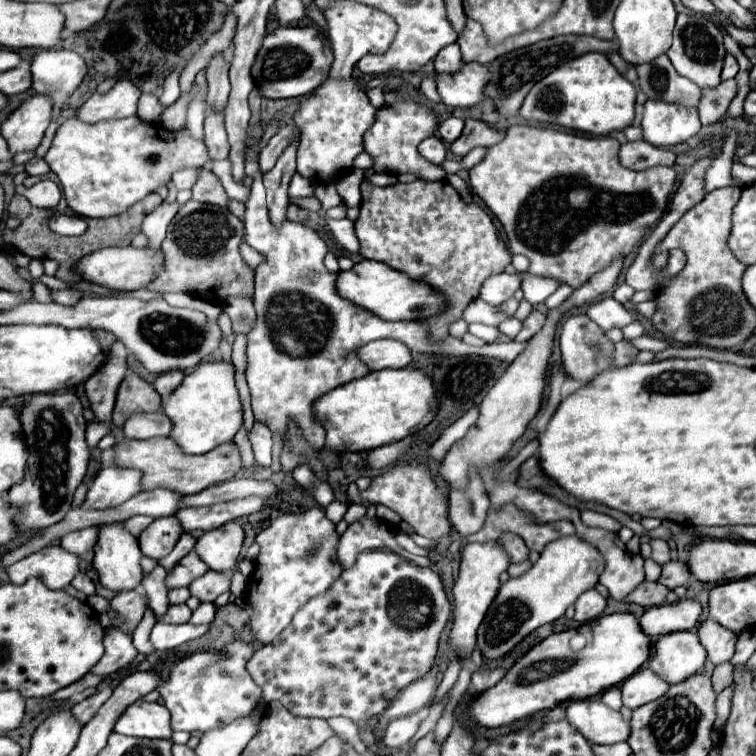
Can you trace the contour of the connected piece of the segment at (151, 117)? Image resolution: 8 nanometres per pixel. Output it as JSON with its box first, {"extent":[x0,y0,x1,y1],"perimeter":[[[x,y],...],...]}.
{"extent":[136,95,164,123],"perimeter":[[[142,95],[140,101],[138,101],[138,113],[136,117],[144,123],[158,123],[160,121],[160,115],[164,113],[164,105],[158,101],[156,95]]]}

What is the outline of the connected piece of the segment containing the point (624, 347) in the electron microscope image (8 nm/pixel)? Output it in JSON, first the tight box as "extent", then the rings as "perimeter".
{"extent":[612,339,638,367],"perimeter":[[[622,339],[620,343],[614,345],[614,357],[612,357],[614,367],[624,367],[624,365],[632,363],[636,355],[638,355],[638,349],[632,347],[626,339]]]}

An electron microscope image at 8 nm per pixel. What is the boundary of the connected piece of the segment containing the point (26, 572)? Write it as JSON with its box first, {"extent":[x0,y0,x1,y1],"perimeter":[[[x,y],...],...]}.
{"extent":[8,545,78,589],"perimeter":[[[48,545],[10,565],[8,577],[12,583],[22,585],[28,577],[40,579],[48,589],[64,589],[78,573],[78,557],[62,547]]]}

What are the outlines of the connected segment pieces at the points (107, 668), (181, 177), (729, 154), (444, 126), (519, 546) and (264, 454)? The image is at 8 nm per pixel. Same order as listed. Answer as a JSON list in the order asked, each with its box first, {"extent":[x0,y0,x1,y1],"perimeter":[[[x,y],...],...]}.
[{"extent":[92,627,138,677],"perimeter":[[[110,627],[106,631],[104,647],[106,647],[104,657],[92,669],[92,673],[100,673],[102,677],[108,677],[108,675],[128,667],[134,661],[134,657],[138,655],[136,647],[132,645],[132,637],[122,633],[116,627]]]},{"extent":[172,167,202,189],"perimeter":[[[196,167],[196,169],[180,169],[172,175],[174,183],[178,189],[190,189],[194,183],[196,183],[196,177],[200,177],[200,169],[202,167]]]},{"extent":[704,133,742,193],"perimeter":[[[730,133],[720,155],[716,159],[712,159],[712,165],[708,167],[708,171],[704,175],[704,193],[710,193],[724,185],[742,185],[742,181],[730,177],[730,167],[732,167],[732,157],[734,157],[736,145],[738,145],[736,135]]]},{"extent":[438,117,464,143],"perimeter":[[[448,117],[440,123],[438,133],[440,133],[440,139],[444,139],[446,143],[454,143],[460,137],[462,129],[464,129],[464,121],[460,117]]]},{"extent":[498,533,530,563],"perimeter":[[[506,533],[498,541],[500,541],[502,549],[506,549],[506,555],[512,563],[522,563],[522,561],[528,559],[530,551],[528,551],[524,539],[520,539],[516,533]]]},{"extent":[250,423,272,467],"perimeter":[[[254,423],[250,433],[250,443],[254,447],[254,457],[262,467],[270,467],[272,463],[272,433],[266,425]]]}]

